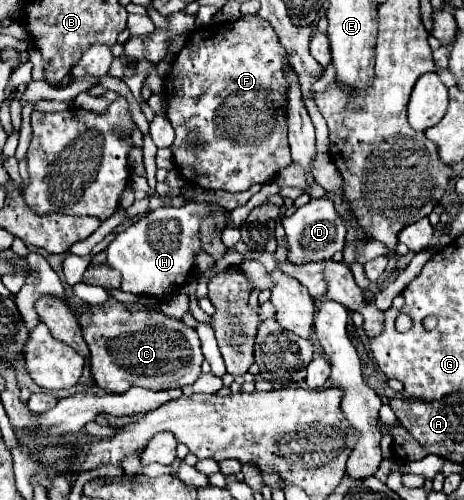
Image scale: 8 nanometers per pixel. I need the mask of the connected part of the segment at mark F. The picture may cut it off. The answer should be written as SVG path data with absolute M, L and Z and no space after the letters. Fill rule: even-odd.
M242 16L236 22L222 22L200 28L190 34L186 46L178 52L172 72L166 78L166 116L172 122L176 140L170 146L178 174L188 182L210 190L242 192L252 184L272 182L280 170L290 166L288 146L288 80L284 68L288 64L288 50L280 44L276 32L268 20L254 16ZM198 130L204 138L202 148L190 148L186 134Z

